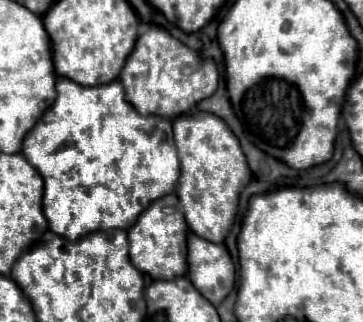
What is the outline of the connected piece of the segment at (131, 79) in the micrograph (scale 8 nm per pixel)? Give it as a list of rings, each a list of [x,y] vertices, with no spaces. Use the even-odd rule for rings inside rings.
[[[142,24],[138,28],[134,50],[126,58],[126,64],[120,72],[120,82],[124,86],[126,100],[140,114],[154,114],[174,120],[176,116],[186,114],[200,100],[216,92],[218,70],[210,58],[202,60],[198,52],[172,38],[166,29],[157,25]]]

